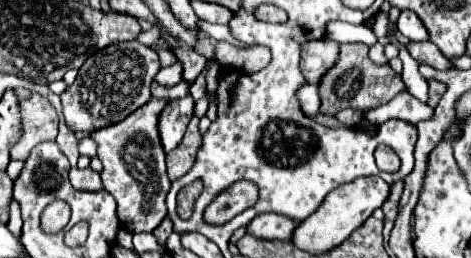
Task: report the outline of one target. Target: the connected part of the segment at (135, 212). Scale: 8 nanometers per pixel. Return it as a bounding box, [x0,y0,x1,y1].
[90,98,170,232]

